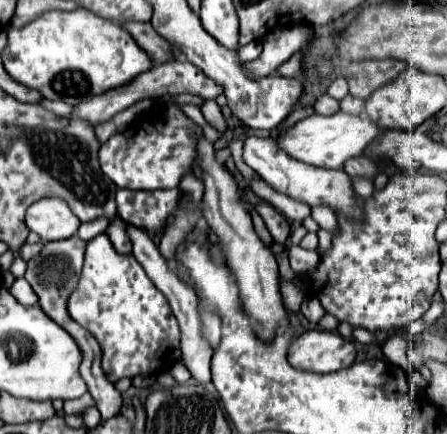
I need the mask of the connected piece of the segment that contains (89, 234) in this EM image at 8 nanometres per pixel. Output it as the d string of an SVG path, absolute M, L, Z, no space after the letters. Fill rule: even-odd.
M97 217L97 219L93 219L93 221L81 223L77 235L79 235L83 241L89 241L89 239L93 239L95 235L99 235L101 231L105 231L105 229L109 227L109 221L111 221L111 219L107 219L107 217Z

